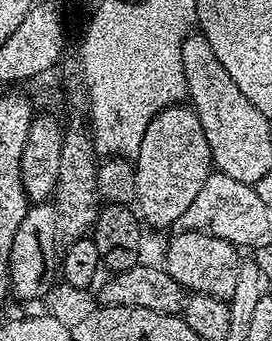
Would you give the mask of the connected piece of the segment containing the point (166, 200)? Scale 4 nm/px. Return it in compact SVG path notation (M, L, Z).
M173 105L153 117L142 137L140 151L134 156L134 166L134 207L139 218L152 227L179 224L214 171L210 145L206 145L206 133L202 133L202 121L198 121L195 110L188 105Z

